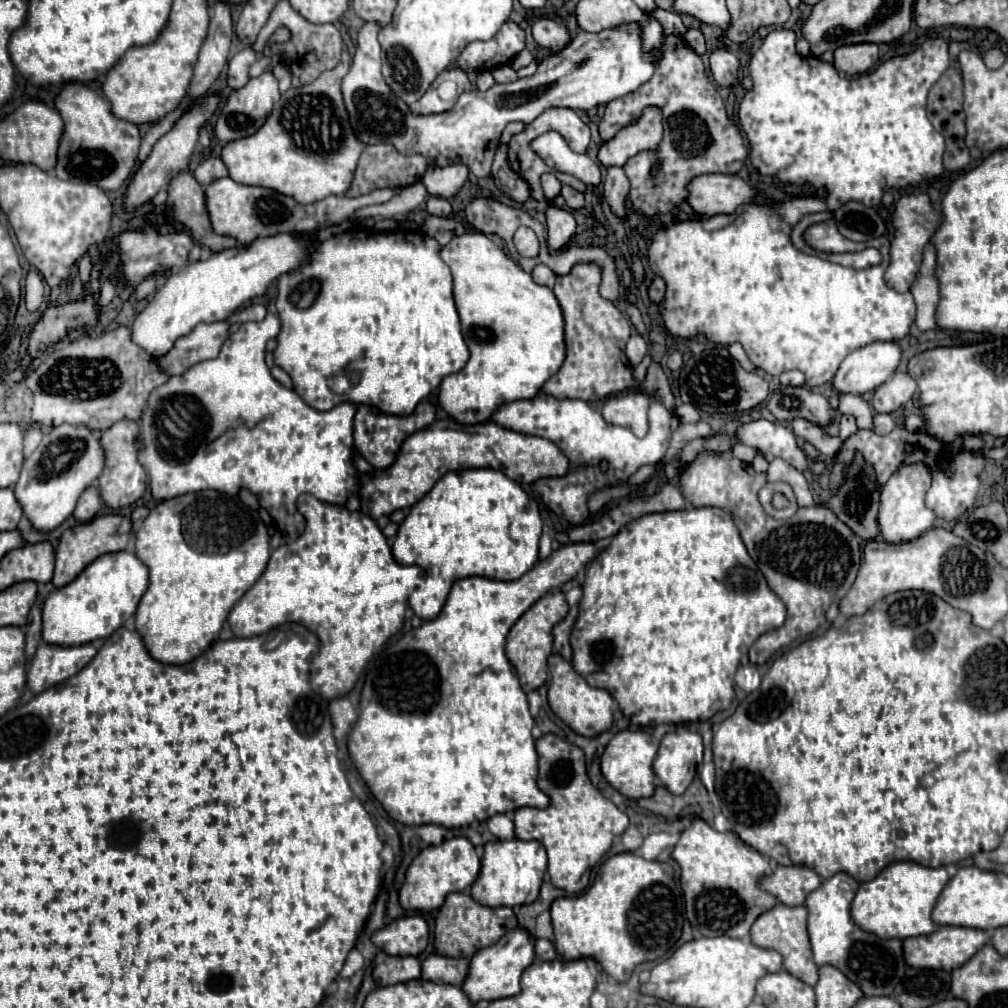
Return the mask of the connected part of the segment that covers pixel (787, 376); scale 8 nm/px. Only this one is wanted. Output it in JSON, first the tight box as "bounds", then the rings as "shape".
{"bounds":[779,370,805,386],"shape":[[[791,370],[791,372],[783,372],[779,376],[783,386],[803,386],[805,384],[805,376],[799,370]]]}

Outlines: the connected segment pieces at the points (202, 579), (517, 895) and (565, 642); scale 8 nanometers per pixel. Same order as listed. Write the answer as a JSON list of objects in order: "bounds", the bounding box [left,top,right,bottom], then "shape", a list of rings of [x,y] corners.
[{"bounds":[135,490,269,664],"shape":[[[203,490],[157,504],[137,530],[135,556],[149,568],[149,586],[135,612],[135,628],[151,658],[163,664],[187,664],[217,640],[229,610],[263,574],[269,560],[269,534],[259,514],[241,500]]]},{"bounds":[471,840,547,906],"shape":[[[491,840],[485,844],[481,858],[481,872],[471,886],[471,896],[483,906],[521,906],[531,904],[539,896],[543,874],[547,870],[547,854],[543,844],[537,840],[525,842],[513,840]]]},{"bounds":[553,606,577,660],"shape":[[[573,606],[567,614],[567,618],[563,622],[559,622],[553,628],[553,636],[555,636],[555,652],[561,654],[565,660],[571,660],[571,646],[569,646],[569,636],[571,636],[571,628],[577,620],[577,606]]]}]

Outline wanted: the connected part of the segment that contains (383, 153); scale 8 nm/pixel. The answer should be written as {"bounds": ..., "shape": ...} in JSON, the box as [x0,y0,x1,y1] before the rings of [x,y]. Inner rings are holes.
{"bounds":[345,144,427,198],"shape":[[[391,144],[365,146],[365,150],[361,152],[357,170],[355,170],[355,178],[351,182],[351,188],[345,192],[345,196],[355,198],[361,194],[369,194],[377,188],[405,188],[405,186],[421,180],[425,170],[427,170],[427,160],[421,154],[405,156],[405,154],[399,154]]]}

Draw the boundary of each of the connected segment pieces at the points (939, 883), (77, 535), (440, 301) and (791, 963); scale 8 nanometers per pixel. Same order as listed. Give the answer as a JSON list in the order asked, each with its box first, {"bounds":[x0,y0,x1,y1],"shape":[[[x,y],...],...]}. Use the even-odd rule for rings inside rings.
[{"bounds":[851,862,949,938],"shape":[[[893,862],[879,876],[859,886],[851,902],[851,920],[859,924],[865,932],[875,932],[883,938],[909,938],[927,936],[935,930],[931,920],[931,910],[949,882],[945,868],[927,868],[917,862]]]},{"bounds":[53,514,133,588],"shape":[[[107,514],[107,516],[97,516],[89,522],[77,524],[69,530],[63,532],[57,552],[55,552],[55,576],[53,576],[53,586],[61,588],[65,584],[69,584],[71,580],[75,580],[75,576],[79,576],[79,572],[83,572],[83,568],[87,568],[87,564],[91,564],[91,560],[109,554],[109,552],[121,552],[127,548],[129,538],[131,538],[131,530],[133,530],[133,522],[127,516],[121,514]]]},{"bounds":[273,228,469,416],"shape":[[[351,228],[351,230],[345,230],[343,234],[331,236],[329,240],[321,242],[317,248],[309,250],[309,262],[299,266],[295,272],[287,272],[279,276],[275,306],[281,318],[281,332],[277,336],[277,346],[273,350],[273,362],[291,376],[293,390],[299,392],[299,396],[309,406],[313,406],[315,410],[331,410],[341,402],[351,402],[351,404],[375,406],[385,414],[405,416],[405,414],[411,414],[419,404],[419,400],[425,398],[433,388],[437,388],[445,376],[459,372],[467,364],[469,350],[461,336],[459,316],[453,302],[453,280],[451,280],[449,266],[439,256],[439,248],[441,246],[437,244],[437,240],[429,238],[425,232],[413,232],[409,229],[375,232],[375,230]]]},{"bounds":[751,902,817,986],"shape":[[[781,902],[775,904],[775,908],[763,912],[763,916],[759,916],[759,920],[755,920],[755,924],[751,926],[751,940],[759,948],[777,950],[783,956],[785,970],[791,972],[795,978],[811,986],[817,984],[817,964],[813,962],[811,944],[807,936],[807,908],[805,906],[785,906]]]}]

